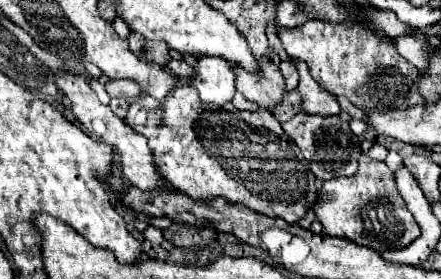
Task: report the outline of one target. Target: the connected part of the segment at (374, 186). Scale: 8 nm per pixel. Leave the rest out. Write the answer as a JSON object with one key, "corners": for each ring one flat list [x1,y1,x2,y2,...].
{"corners":[[368,155,360,157,360,167,352,177,338,177,322,183,314,213,328,235,350,239,356,245,370,247,378,253,402,249,420,237,420,227,412,213,408,213,408,207,394,185,394,173,384,161,374,161]]}

